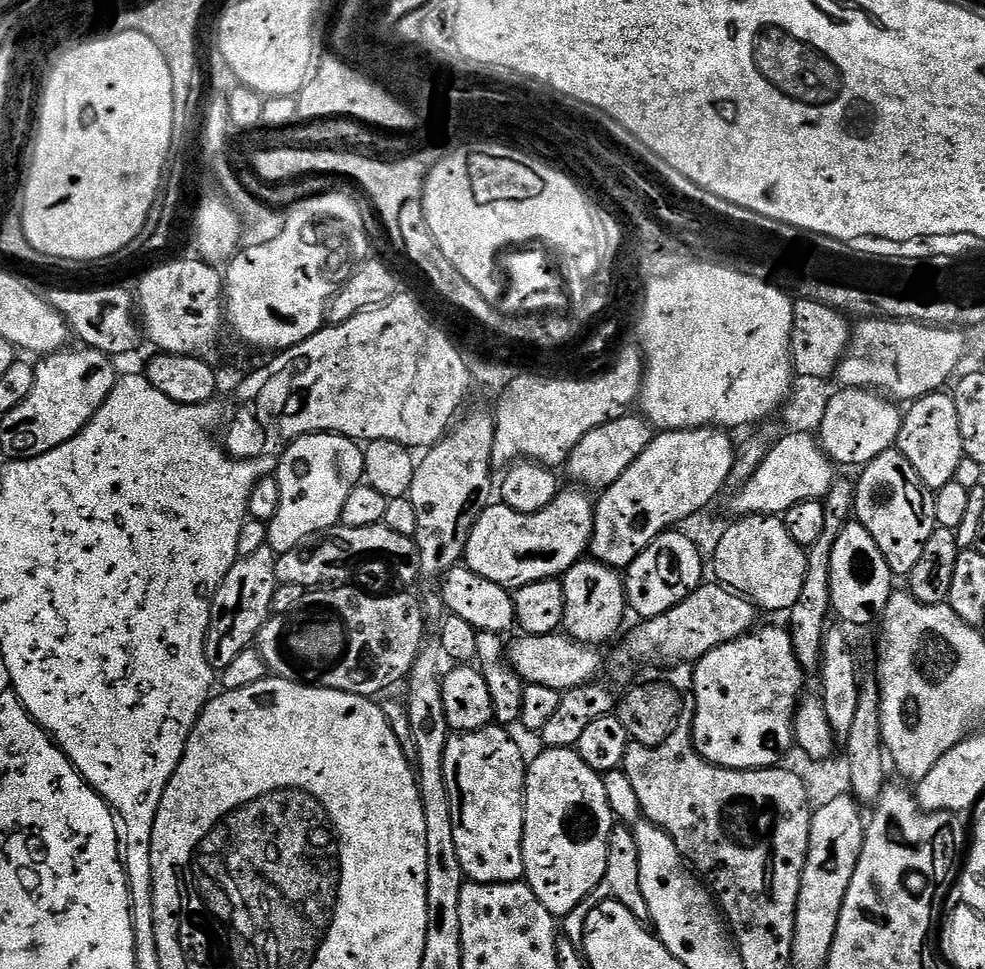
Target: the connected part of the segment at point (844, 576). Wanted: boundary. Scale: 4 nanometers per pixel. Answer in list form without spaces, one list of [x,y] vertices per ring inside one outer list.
[[[848,522],[841,527],[838,538],[832,547],[830,554],[830,598],[832,599],[831,611],[837,612],[843,623],[848,624],[868,624],[872,619],[879,617],[883,613],[888,599],[894,591],[894,577],[890,566],[886,562],[886,558],[882,554],[882,550],[878,550],[878,542],[874,542],[874,538],[870,538],[870,530],[866,530],[866,526],[862,526],[858,522]]]

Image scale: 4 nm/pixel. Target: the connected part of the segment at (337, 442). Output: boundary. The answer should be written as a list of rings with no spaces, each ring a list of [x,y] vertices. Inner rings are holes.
[[[315,432],[291,441],[274,468],[278,482],[278,514],[267,521],[267,547],[279,554],[294,550],[310,534],[325,532],[340,524],[342,505],[350,490],[364,480],[364,448],[348,436]]]

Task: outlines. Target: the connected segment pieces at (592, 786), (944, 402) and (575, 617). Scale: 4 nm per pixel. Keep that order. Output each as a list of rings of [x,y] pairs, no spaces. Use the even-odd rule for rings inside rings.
[[[575,747],[544,748],[533,760],[531,757],[524,774],[524,880],[552,916],[567,918],[599,884],[601,887],[605,883],[608,835],[613,827],[614,815],[607,802],[601,773],[591,769]]]
[[[944,390],[931,392],[915,401],[909,407],[912,409],[903,413],[900,436],[896,439],[896,448],[906,458],[906,462],[914,466],[918,478],[928,490],[941,488],[956,479],[958,466],[966,459],[962,446],[962,430],[958,426],[956,402],[946,393]]]
[[[582,558],[562,577],[564,585],[564,618],[562,628],[580,644],[601,646],[624,624],[626,601],[624,578],[617,569],[601,564],[599,560]]]

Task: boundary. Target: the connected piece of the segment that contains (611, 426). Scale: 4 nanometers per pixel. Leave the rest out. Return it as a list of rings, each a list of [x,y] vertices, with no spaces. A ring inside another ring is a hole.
[[[643,415],[623,416],[590,430],[590,434],[586,434],[586,438],[582,438],[582,442],[578,442],[578,446],[574,446],[574,450],[568,455],[566,469],[568,468],[569,474],[580,483],[577,485],[588,490],[603,490],[618,478],[622,478],[622,474],[626,474],[626,470],[638,458],[638,454],[642,454],[642,450],[650,446],[653,435],[654,429]]]

